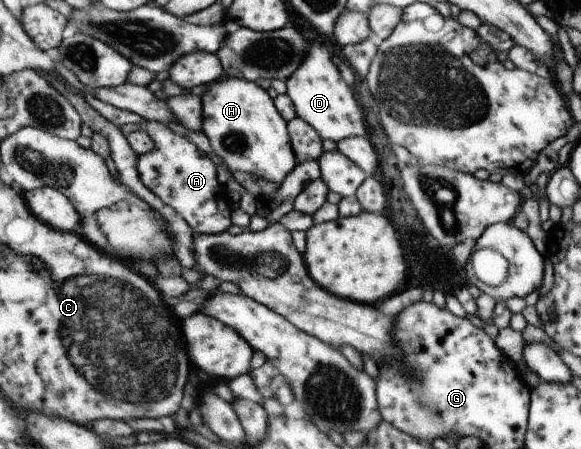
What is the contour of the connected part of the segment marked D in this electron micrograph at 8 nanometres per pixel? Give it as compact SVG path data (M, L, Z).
M308 41L308 55L288 79L286 87L286 93L294 101L298 116L312 125L323 139L330 139L337 144L348 137L364 137L368 133L360 105L352 95L352 87L340 73L330 51L323 45Z

